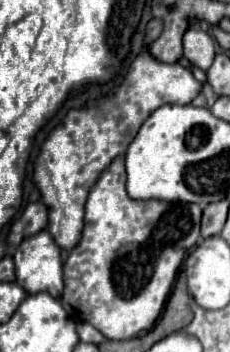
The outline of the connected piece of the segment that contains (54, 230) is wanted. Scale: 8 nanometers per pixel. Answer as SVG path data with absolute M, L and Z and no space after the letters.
M154 18L147 24L144 47L131 63L123 85L111 99L103 97L95 105L69 111L63 123L53 129L53 133L43 143L41 155L35 165L35 183L41 189L43 203L47 203L49 207L47 231L63 249L71 249L79 241L83 229L85 199L89 195L91 183L99 179L99 175L117 155L123 155L127 151L143 121L161 105L187 105L201 93L203 83L197 81L187 67L181 67L179 63L161 63L147 53L146 47L160 36L162 30L163 24L159 19Z

